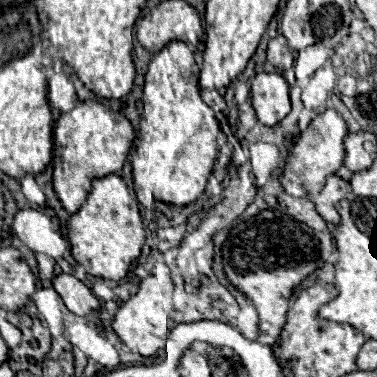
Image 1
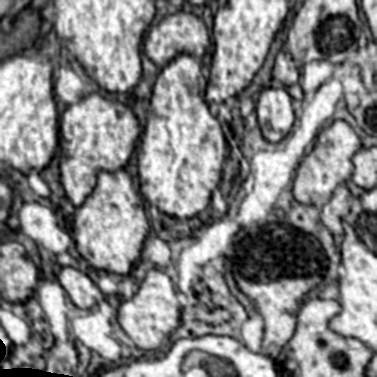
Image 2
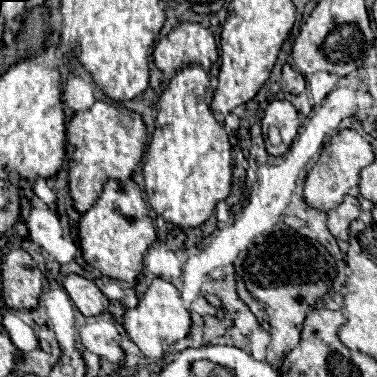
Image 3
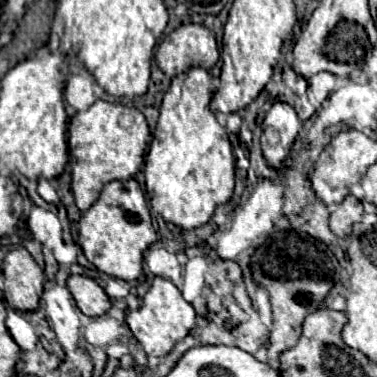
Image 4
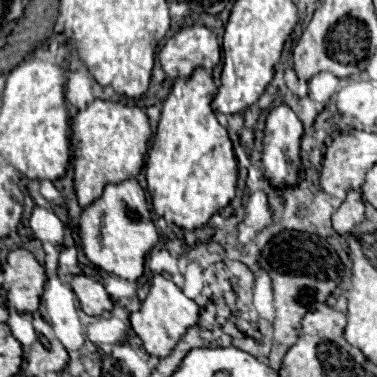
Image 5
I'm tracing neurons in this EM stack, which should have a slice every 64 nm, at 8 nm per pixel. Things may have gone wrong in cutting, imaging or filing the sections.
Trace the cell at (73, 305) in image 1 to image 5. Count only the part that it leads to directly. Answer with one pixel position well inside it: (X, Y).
(92, 294)

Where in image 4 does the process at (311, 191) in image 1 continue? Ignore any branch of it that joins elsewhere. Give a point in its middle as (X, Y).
(344, 162)

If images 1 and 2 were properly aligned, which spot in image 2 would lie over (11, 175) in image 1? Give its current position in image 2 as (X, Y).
(15, 169)

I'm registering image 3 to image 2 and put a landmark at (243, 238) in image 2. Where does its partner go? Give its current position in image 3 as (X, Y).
(248, 247)

